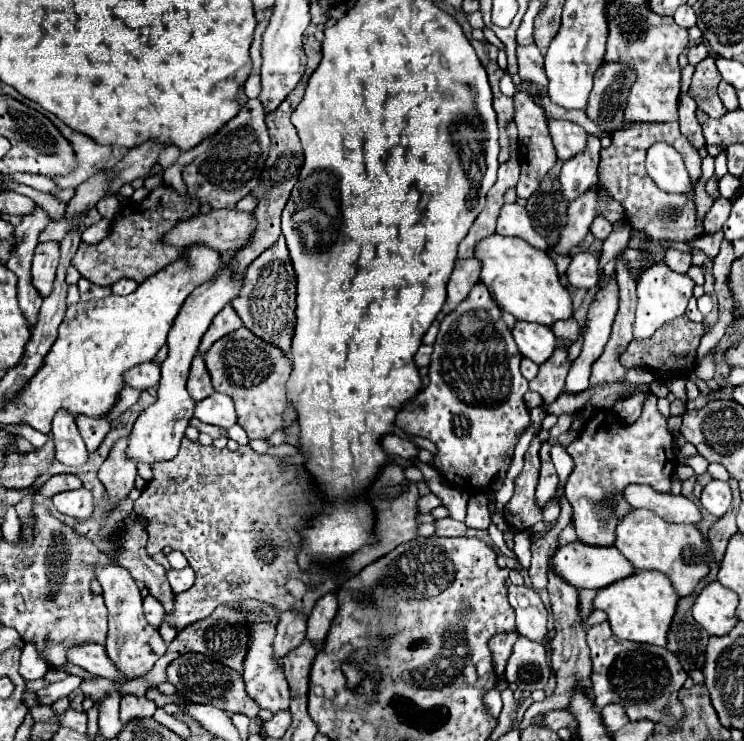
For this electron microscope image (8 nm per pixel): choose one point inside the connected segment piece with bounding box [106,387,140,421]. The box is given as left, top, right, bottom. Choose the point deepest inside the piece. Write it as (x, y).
(128, 397)

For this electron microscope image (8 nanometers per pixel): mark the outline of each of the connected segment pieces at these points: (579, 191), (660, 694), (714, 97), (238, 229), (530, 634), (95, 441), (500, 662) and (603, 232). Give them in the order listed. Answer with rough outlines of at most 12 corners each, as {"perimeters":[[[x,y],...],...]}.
{"perimeters":[[[600,139],[566,161],[560,171],[564,201],[596,185]],[[588,629],[592,691],[632,721],[682,717],[672,651]],[[714,57],[696,65],[688,95],[710,117],[726,113]],[[228,209],[196,213],[164,237],[172,247],[240,249],[254,219]],[[510,585],[518,633],[548,649],[548,611],[538,593]],[[78,415],[76,423],[88,451],[110,431],[104,419]],[[498,633],[488,641],[496,669],[496,689],[507,689],[502,681],[504,665],[512,653],[518,633]],[[596,215],[590,233],[596,239],[606,239],[612,223],[604,215]]]}

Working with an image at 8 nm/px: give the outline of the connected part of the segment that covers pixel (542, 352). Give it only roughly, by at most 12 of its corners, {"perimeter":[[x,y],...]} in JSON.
{"perimeter":[[516,321],[512,337],[524,357],[544,363],[556,349],[552,329]]}

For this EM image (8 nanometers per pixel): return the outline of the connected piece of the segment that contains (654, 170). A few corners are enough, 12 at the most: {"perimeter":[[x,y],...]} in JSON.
{"perimeter":[[668,143],[647,151],[648,175],[660,189],[692,191],[684,159]]}

